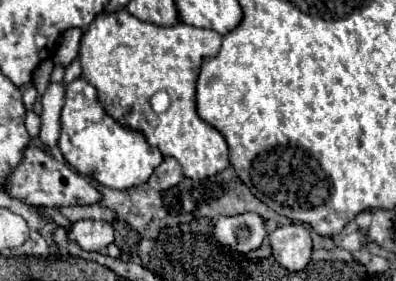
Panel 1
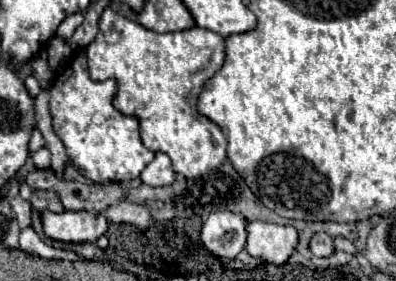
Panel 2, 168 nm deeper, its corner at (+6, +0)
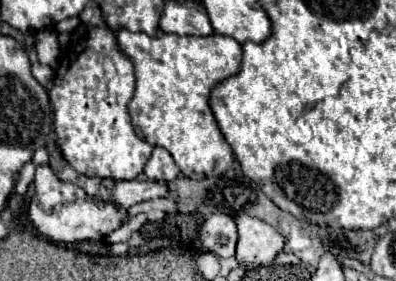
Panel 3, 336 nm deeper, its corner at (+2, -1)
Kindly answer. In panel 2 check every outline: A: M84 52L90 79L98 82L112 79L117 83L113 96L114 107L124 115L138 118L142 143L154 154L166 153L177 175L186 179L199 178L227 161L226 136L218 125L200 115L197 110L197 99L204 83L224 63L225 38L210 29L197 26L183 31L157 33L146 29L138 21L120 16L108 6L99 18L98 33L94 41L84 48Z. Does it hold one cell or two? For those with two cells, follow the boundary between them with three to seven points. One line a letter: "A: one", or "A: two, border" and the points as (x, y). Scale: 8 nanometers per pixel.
A: one

